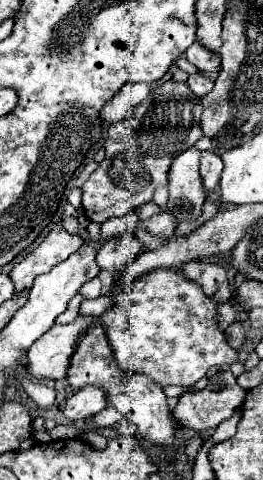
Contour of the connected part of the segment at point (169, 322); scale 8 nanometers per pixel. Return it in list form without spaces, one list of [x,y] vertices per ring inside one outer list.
[[[158,269],[132,283],[128,289],[114,289],[110,295],[116,301],[116,307],[102,315],[102,323],[106,327],[108,341],[122,369],[146,373],[162,387],[166,385],[192,387],[212,367],[230,365],[238,359],[236,351],[226,343],[224,333],[218,329],[216,305],[182,271]]]

